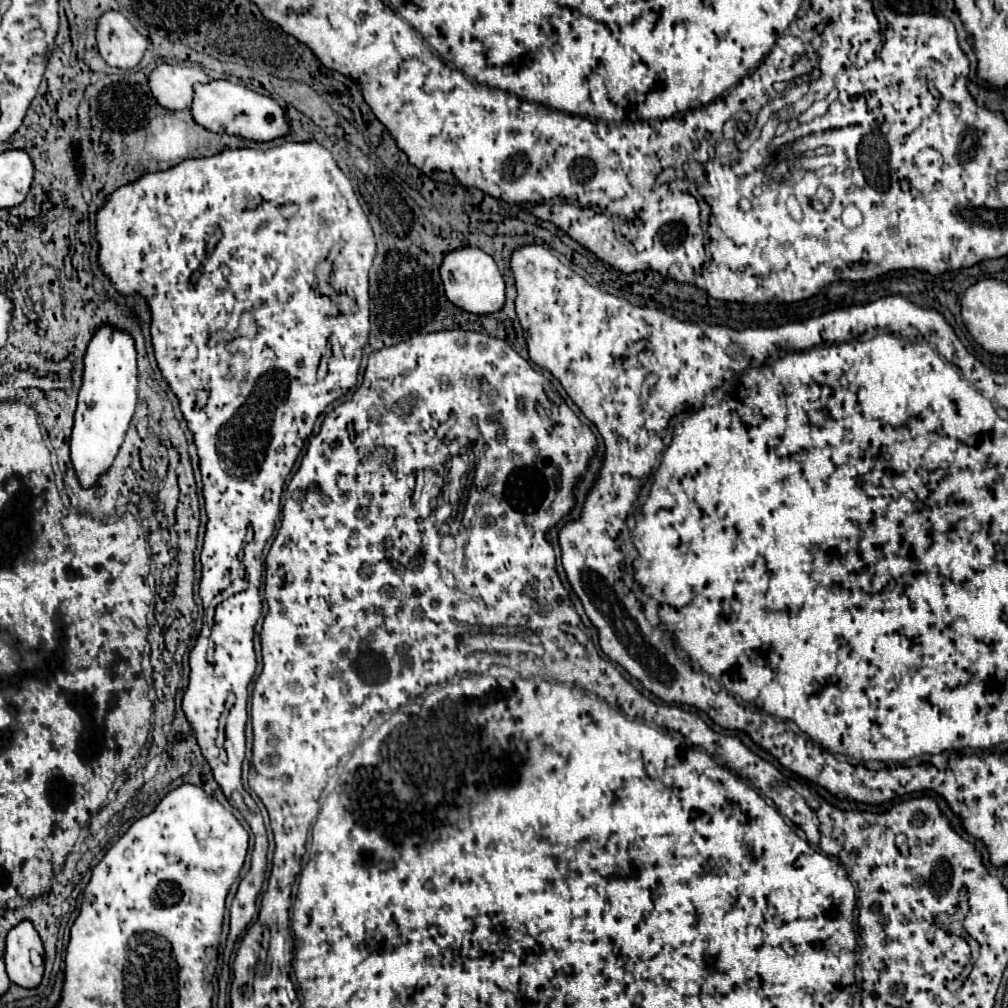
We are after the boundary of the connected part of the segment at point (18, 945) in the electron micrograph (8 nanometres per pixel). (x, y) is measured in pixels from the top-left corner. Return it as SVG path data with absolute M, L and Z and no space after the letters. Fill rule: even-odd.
M22 921L6 937L4 963L6 963L6 973L10 981L24 989L38 987L42 981L42 973L44 973L44 967L32 963L30 951L38 951L42 955L44 951L42 941L36 929L32 927L32 923Z

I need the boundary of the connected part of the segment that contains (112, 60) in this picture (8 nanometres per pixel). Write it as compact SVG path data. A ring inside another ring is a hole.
M106 11L96 29L98 51L110 67L132 69L146 53L146 39L120 11Z

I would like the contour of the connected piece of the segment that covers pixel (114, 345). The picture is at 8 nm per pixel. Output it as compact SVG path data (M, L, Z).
M110 323L100 325L84 355L84 375L74 415L74 429L70 439L72 463L82 487L90 487L112 465L128 429L136 407L138 371L136 371L136 345L128 331L116 329Z

